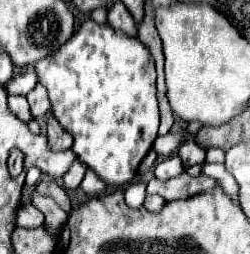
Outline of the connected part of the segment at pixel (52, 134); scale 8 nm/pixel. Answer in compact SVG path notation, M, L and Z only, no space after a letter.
M49 116L49 126L47 126L47 138L51 150L67 150L73 144L73 136L63 130L63 126L55 120L55 116Z

